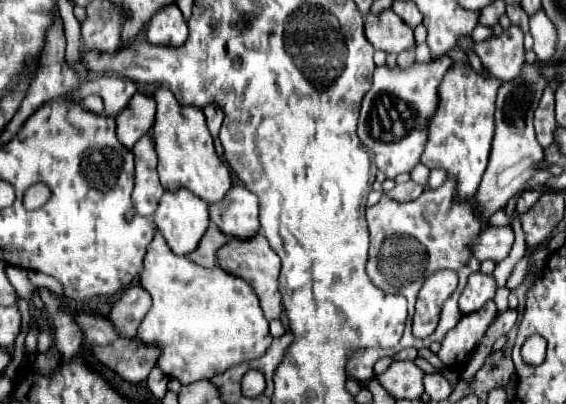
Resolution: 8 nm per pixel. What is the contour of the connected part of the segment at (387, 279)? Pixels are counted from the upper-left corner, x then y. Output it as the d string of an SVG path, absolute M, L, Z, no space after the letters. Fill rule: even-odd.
M446 180L440 188L424 192L420 198L416 198L412 202L404 202L404 204L394 202L388 196L382 196L382 200L376 206L366 210L366 222L368 222L368 230L370 230L370 278L382 290L406 296L410 318L414 312L414 296L420 290L420 284L424 282L424 278L428 278L436 270L450 268L450 270L458 272L460 284L458 284L456 292L446 300L444 308L442 308L440 324L432 336L428 336L424 340L414 338L412 336L412 320L408 318L404 336L396 348L390 348L390 350L368 348L362 352L354 352L354 356L348 358L346 372L352 378L356 378L358 382L370 382L374 364L386 354L394 356L402 348L410 348L410 346L428 348L432 342L442 342L446 332L452 330L462 316L458 310L458 298L466 286L468 276L472 272L480 270L480 262L472 256L472 252L468 250L468 244L472 244L472 240L477 238L482 223L474 211L472 202L456 204L456 184L452 184L452 180ZM374 260L376 260L376 266L374 266Z

